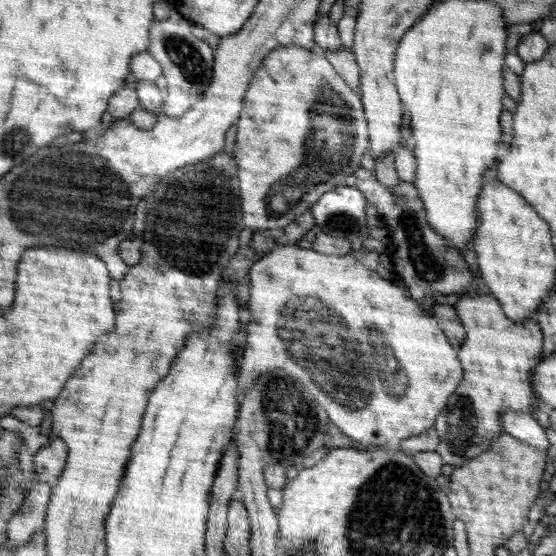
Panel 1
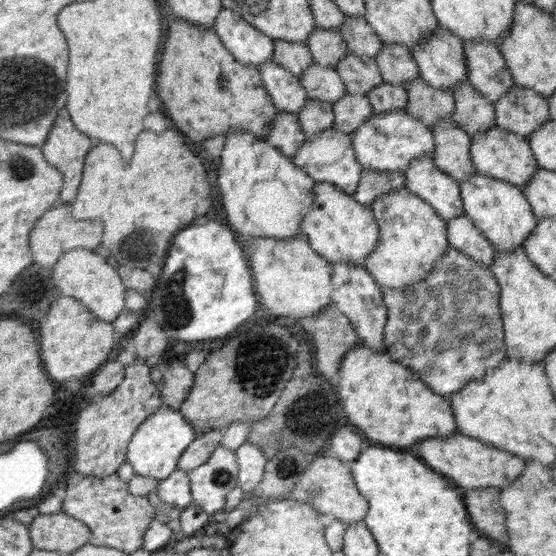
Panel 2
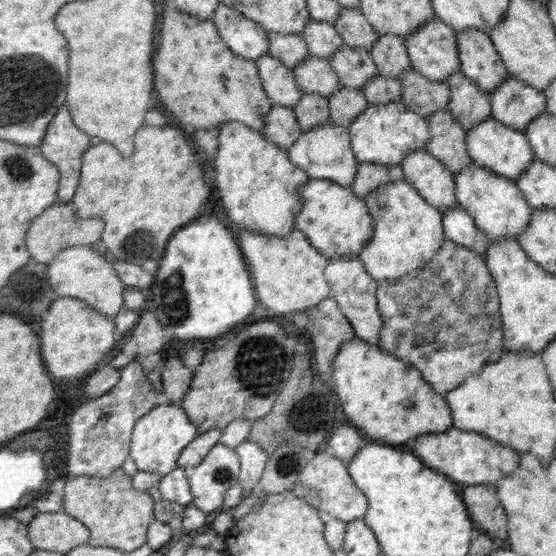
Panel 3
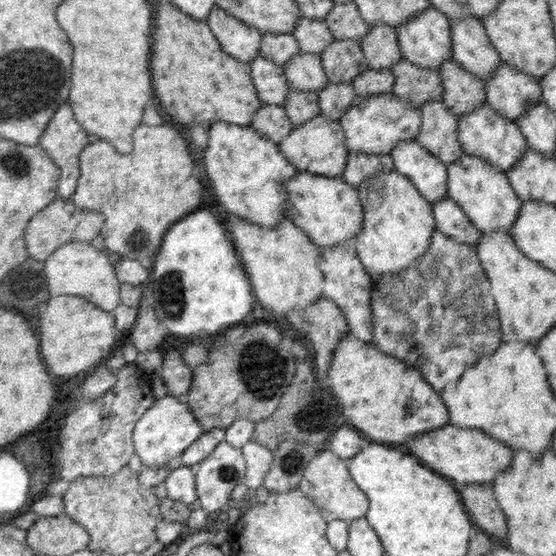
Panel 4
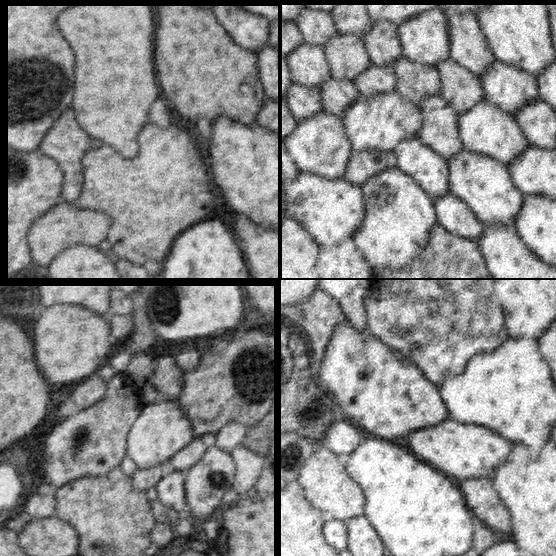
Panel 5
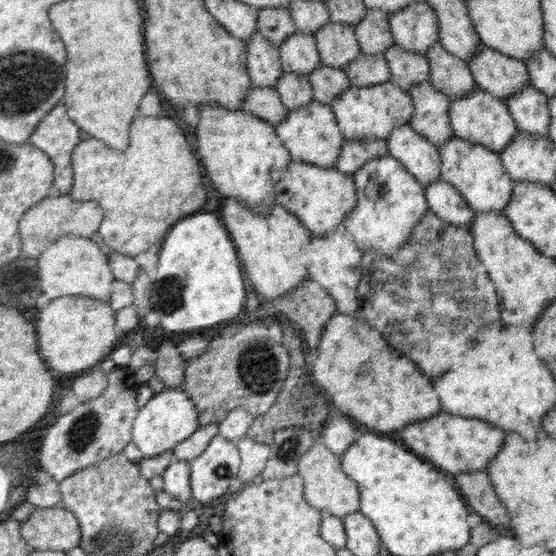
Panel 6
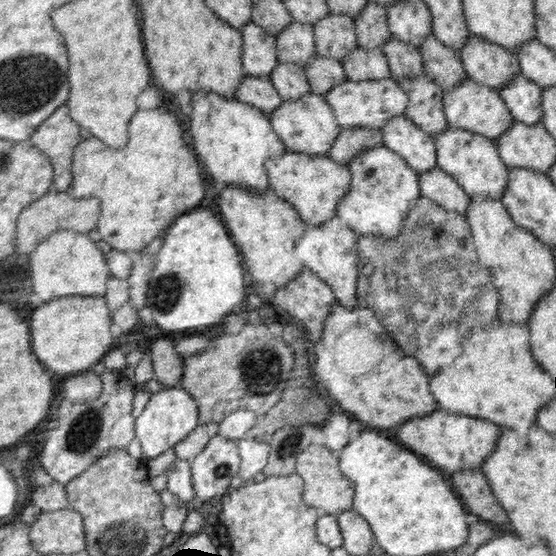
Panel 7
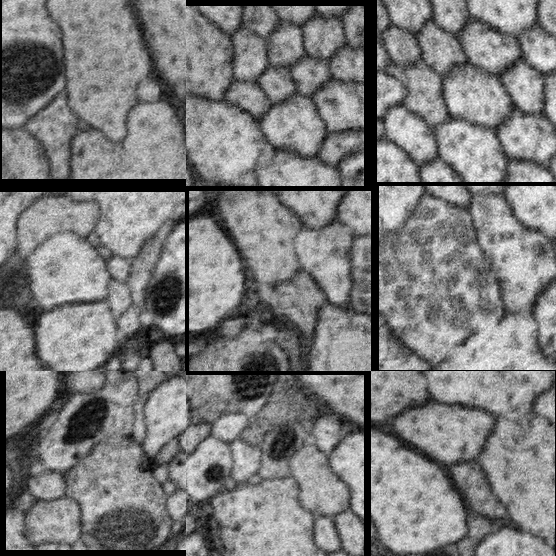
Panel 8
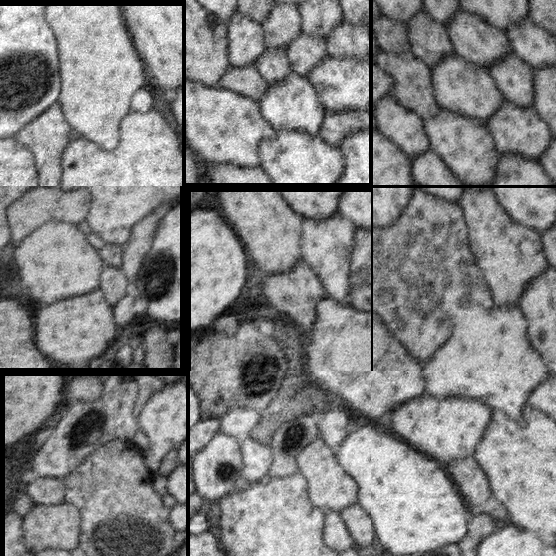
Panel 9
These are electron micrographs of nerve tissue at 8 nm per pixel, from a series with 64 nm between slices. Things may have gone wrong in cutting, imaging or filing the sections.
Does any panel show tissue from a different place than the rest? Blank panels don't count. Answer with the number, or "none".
1

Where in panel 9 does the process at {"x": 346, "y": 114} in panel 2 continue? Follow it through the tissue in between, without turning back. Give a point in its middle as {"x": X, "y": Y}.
{"x": 306, "y": 53}

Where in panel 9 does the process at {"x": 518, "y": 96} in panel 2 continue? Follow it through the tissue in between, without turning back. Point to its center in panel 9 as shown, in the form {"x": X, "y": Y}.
{"x": 475, "y": 40}

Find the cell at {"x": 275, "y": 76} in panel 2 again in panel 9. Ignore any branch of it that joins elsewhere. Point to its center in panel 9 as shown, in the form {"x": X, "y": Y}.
{"x": 248, "y": 44}

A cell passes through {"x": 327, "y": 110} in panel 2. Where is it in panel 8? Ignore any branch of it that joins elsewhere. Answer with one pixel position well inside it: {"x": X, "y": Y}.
{"x": 278, "y": 83}

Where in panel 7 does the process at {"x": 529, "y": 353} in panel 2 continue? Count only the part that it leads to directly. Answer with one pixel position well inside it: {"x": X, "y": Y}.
{"x": 525, "y": 269}

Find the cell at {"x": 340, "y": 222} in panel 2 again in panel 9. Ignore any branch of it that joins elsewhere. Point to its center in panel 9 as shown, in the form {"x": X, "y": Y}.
{"x": 303, "y": 168}

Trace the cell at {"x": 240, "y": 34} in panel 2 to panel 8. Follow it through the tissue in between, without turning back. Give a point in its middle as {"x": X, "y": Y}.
{"x": 228, "y": 13}

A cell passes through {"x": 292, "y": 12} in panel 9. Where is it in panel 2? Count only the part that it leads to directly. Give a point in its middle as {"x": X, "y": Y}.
{"x": 324, "y": 84}

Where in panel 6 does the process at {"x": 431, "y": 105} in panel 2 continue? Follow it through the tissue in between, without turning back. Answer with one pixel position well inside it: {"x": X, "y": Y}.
{"x": 408, "y": 70}

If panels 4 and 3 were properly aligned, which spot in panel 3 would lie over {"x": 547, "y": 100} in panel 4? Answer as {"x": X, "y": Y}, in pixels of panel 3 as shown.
{"x": 547, "y": 102}

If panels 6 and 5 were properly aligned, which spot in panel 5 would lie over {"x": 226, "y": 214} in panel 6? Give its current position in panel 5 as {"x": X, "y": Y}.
{"x": 233, "y": 220}

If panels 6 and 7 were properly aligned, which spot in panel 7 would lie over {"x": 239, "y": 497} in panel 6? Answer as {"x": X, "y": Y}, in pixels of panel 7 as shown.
{"x": 238, "y": 497}

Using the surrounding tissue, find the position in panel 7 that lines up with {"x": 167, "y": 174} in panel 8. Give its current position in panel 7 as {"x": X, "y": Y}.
{"x": 166, "y": 179}

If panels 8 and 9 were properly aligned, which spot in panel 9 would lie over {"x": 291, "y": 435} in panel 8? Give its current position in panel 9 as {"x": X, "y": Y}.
{"x": 301, "y": 432}

